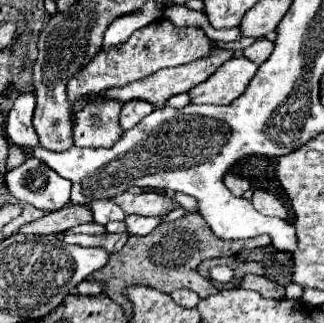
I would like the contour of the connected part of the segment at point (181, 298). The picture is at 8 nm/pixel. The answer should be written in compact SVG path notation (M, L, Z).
M177 289L177 291L173 291L171 293L171 297L173 297L173 301L177 303L177 305L181 305L181 307L197 307L197 303L199 303L199 297L197 297L197 293L193 293L193 291L189 291L189 289Z

